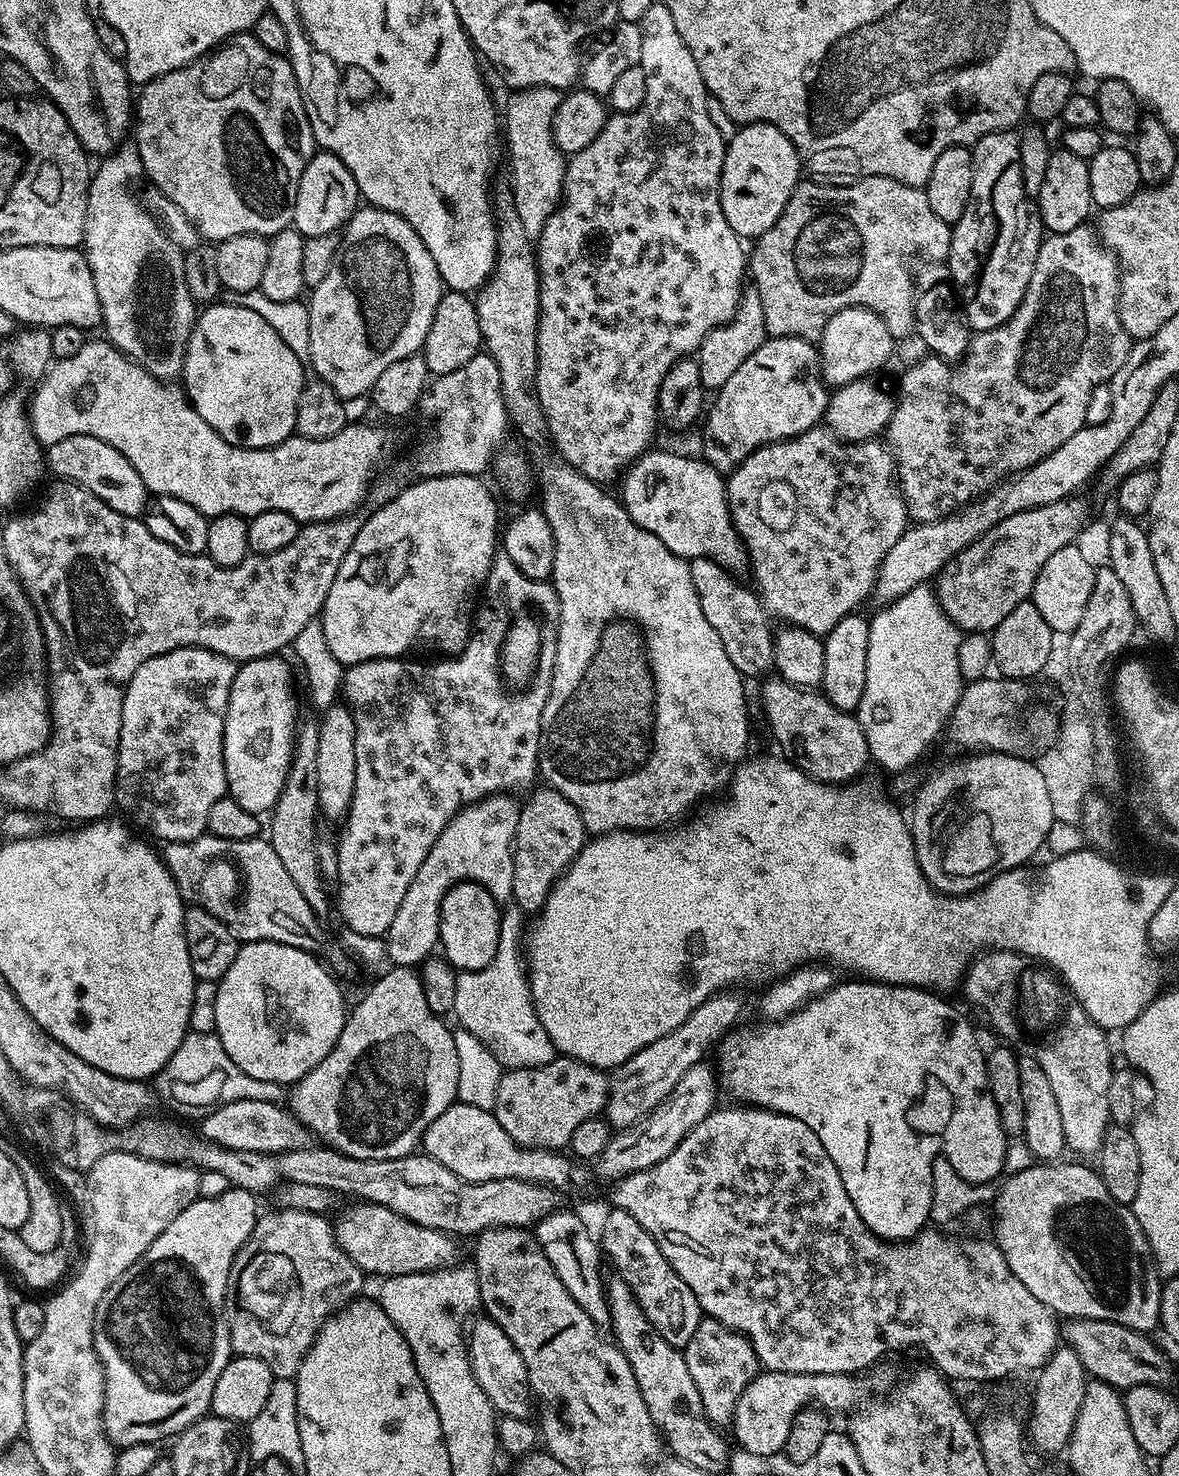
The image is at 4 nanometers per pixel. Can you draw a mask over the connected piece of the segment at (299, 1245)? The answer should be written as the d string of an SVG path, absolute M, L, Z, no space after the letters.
M289 1208L271 1211L257 1219L250 1238L246 1238L230 1266L224 1317L228 1319L230 1342L235 1355L262 1358L262 1362L270 1366L275 1379L291 1380L329 1316L336 1315L363 1293L360 1291L364 1288L366 1276L340 1248L333 1225L329 1221L327 1224L321 1213Z

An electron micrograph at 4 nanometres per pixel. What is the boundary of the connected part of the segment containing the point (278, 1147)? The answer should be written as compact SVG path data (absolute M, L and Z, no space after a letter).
M239 1100L215 1108L199 1121L199 1135L213 1144L230 1150L250 1150L265 1154L279 1154L307 1148L310 1144L308 1127L293 1116L287 1107L271 1100Z

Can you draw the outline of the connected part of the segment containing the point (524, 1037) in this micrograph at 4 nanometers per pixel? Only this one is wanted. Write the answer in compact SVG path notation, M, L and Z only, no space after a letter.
M508 906L503 909L500 917L498 950L494 950L494 958L490 958L490 962L486 966L482 966L482 970L457 971L455 973L454 1006L451 1010L451 1015L456 1016L455 1023L470 1034L477 1036L492 1051L494 1058L498 1058L501 1069L504 1070L546 1066L558 1055L554 1042L550 1042L550 1034L546 1034L546 1026L542 1026L542 1022L538 1022L538 1014L534 1010L526 967L526 948L522 943L522 928L520 932L520 919L522 919L522 913L519 908Z

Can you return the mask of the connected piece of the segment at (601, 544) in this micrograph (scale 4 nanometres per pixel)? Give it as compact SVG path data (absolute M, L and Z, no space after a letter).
M511 191L495 193L494 215L496 217L496 264L487 284L475 293L474 303L478 314L480 338L487 355L494 358L498 366L498 374L502 382L504 405L508 411L511 425L520 430L520 436L528 443L526 455L534 469L534 478L538 483L539 503L546 514L546 522L550 522L550 530L554 530L554 570L550 577L552 589L558 594L560 603L560 621L556 627L556 653L554 654L554 670L550 674L550 694L546 698L546 706L542 710L540 723L540 759L538 772L547 787L558 790L582 814L585 833L593 837L602 836L606 832L623 832L625 830L664 830L677 822L683 821L701 802L715 797L716 791L727 789L732 783L732 773L745 759L744 751L748 748L748 696L744 693L745 677L741 676L734 662L726 654L726 646L722 646L722 638L718 638L714 626L706 622L706 614L702 614L702 606L698 603L698 590L694 590L692 566L678 554L674 554L650 530L642 530L634 518L626 511L623 503L615 495L612 496L601 485L583 476L570 462L566 462L556 451L552 443L544 411L536 396L536 331L540 321L540 269L536 266L533 237L528 237L529 225L515 208Z

